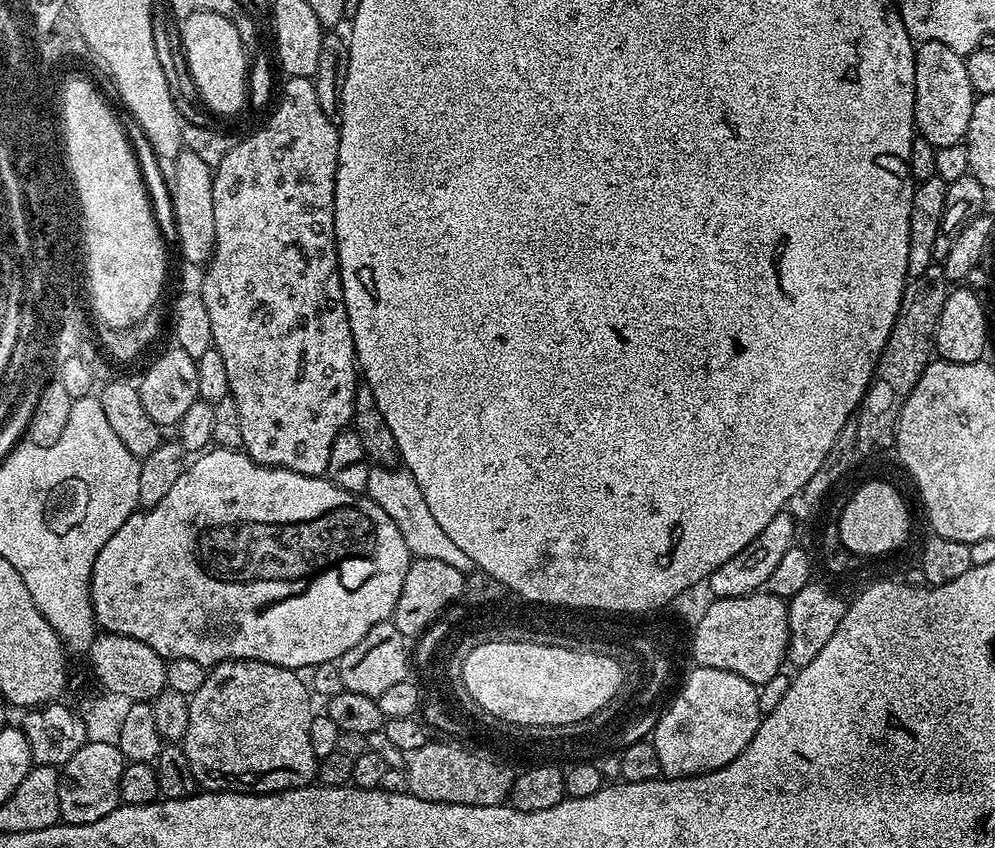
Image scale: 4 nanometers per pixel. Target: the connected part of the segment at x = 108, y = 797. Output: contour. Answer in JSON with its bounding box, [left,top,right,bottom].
[58,739,126,824]

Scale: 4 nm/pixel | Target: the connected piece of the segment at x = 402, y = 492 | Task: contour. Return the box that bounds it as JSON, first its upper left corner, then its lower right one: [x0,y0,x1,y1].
[366,466,474,574]

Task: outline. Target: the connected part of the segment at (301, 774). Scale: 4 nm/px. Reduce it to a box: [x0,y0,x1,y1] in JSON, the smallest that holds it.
[182,660,318,792]

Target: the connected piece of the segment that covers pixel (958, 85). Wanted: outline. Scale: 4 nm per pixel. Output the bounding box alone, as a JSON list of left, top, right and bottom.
[914,40,977,148]

